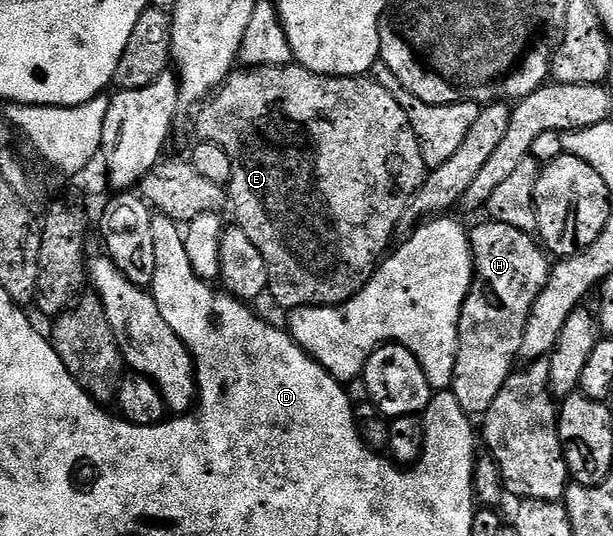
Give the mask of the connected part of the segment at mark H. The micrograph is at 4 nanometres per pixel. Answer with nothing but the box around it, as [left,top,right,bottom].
[449,220,552,416]

